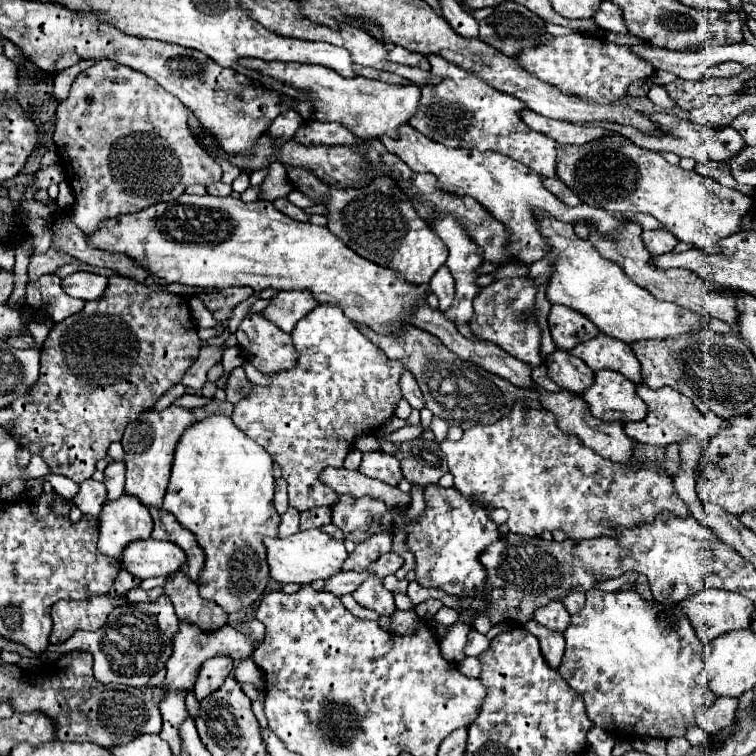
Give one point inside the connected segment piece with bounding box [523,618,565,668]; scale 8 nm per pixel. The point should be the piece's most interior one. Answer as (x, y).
(552, 642)

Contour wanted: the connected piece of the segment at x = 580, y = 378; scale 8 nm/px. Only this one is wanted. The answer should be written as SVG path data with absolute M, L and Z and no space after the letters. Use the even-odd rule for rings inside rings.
M555 350L553 354L549 354L545 364L547 364L549 378L569 392L581 394L593 382L591 368L581 358L565 350Z

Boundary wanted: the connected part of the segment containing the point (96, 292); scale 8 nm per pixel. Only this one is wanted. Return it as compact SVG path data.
M75 272L75 274L69 274L65 280L61 280L61 286L73 298L81 298L89 302L89 300L101 298L101 294L107 288L107 282L109 282L107 276L99 276L91 272Z

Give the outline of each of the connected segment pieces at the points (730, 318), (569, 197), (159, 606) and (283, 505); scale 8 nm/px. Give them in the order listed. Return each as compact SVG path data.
M627 222L627 230L623 230L623 238L619 238L619 246L611 246L611 242L603 242L603 238L599 238L599 234L595 234L595 228L591 226L591 236L589 240L595 244L595 248L615 260L623 270L625 274L639 286L643 286L645 290L649 290L651 294L655 294L659 300L665 300L665 302L675 302L683 308L689 308L689 310L697 310L699 314L705 314L705 316L713 316L713 318L719 318L727 324L731 324L735 330L737 330L737 318L735 318L735 302L731 302L731 294L729 292L717 292L713 290L711 284L707 284L701 276L689 272L689 270L683 270L683 268L669 268L669 270L663 270L659 266L655 266L651 260L653 256L649 254L649 250L645 248L643 240L641 240L641 232L643 228L639 224L633 224L633 222Z
M543 178L543 186L545 186L551 194L555 194L559 200L563 200L567 206L577 206L577 204L581 204L579 198L577 198L561 180L557 180L557 178Z
M161 596L157 602L147 604L121 604L117 606L105 626L95 632L75 632L69 640L61 644L51 644L47 648L49 658L59 658L59 654L83 650L93 654L93 674L103 684L125 684L125 686L145 686L149 678L165 668L165 662L171 656L171 642L179 632L179 620L167 596Z
M283 478L277 480L273 504L275 504L275 510L277 510L279 514L283 514L283 510L287 510L287 506L289 506L289 502L287 502L287 482L283 482Z

